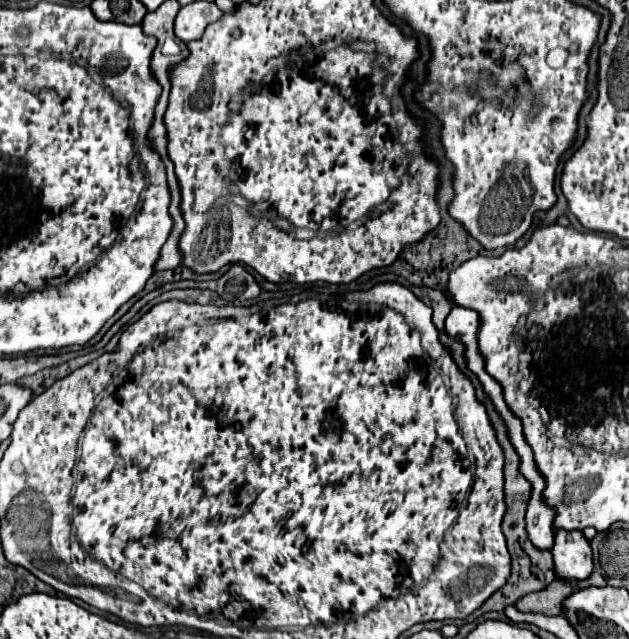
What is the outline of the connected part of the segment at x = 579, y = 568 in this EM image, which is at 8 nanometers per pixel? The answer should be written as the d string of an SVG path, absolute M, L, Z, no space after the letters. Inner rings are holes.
M555 532L551 554L559 580L585 580L593 572L593 552L581 532Z

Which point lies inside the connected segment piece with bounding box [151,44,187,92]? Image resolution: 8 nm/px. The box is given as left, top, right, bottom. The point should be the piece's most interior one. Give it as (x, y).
(160, 64)

